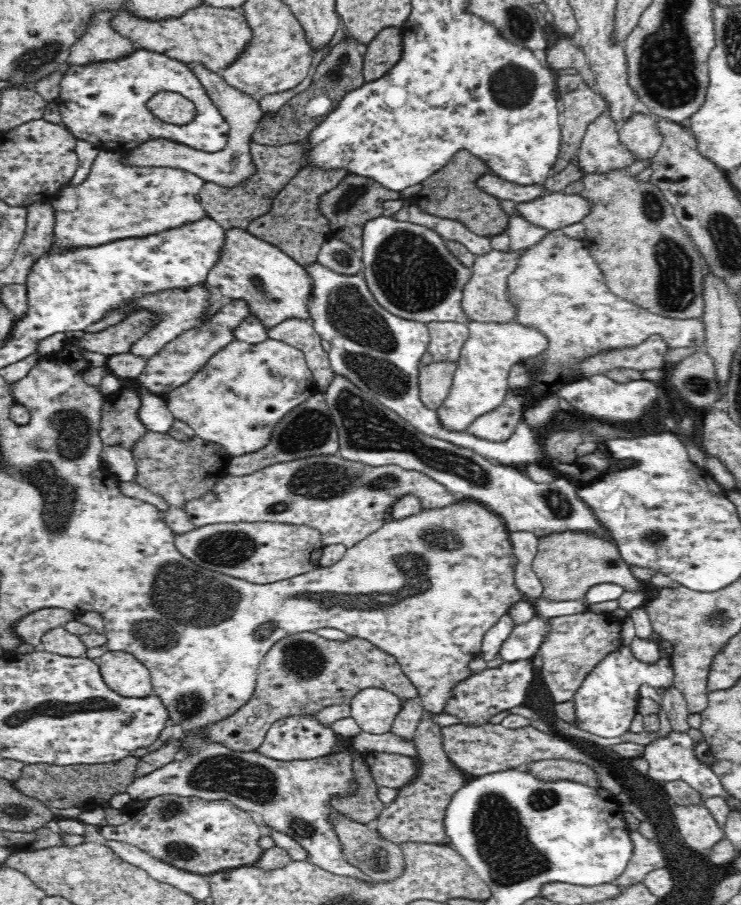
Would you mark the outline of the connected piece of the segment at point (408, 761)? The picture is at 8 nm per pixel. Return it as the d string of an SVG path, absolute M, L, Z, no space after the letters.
M388 752L362 753L374 782L386 788L404 788L418 774L418 759Z

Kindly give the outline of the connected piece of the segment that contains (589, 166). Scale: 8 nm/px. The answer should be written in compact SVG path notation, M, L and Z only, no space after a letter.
M607 109L588 126L576 158L583 174L590 174L628 167L636 155L623 146L619 126Z

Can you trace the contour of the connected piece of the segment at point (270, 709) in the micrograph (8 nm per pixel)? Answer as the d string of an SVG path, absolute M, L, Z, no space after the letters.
M312 631L290 634L273 644L264 658L261 658L257 668L256 688L250 700L224 720L208 724L202 730L202 735L206 737L205 742L220 743L220 745L228 747L230 751L256 751L274 721L290 715L314 715L332 705L348 705L356 694L371 687L392 692L401 699L419 698L418 690L400 667L398 659L394 655L384 652L369 640L351 637L345 641L333 641L322 638Z

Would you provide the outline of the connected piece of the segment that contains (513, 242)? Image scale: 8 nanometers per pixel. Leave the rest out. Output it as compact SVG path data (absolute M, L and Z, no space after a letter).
M500 200L500 202L502 209L509 217L507 234L510 240L510 242L508 242L510 252L518 252L520 249L529 249L548 234L548 229L536 226L522 217L522 215L518 213L516 203L508 200Z

